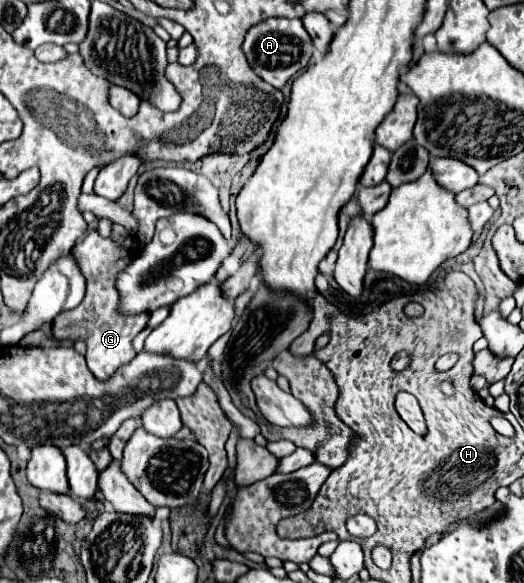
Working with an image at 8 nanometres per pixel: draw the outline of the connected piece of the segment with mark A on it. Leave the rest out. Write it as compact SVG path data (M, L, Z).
M271 17L265 19L249 29L243 41L243 53L249 59L251 69L269 85L281 89L291 77L295 77L301 69L307 67L313 55L313 43L307 31L303 29L299 19L285 19L285 17Z

